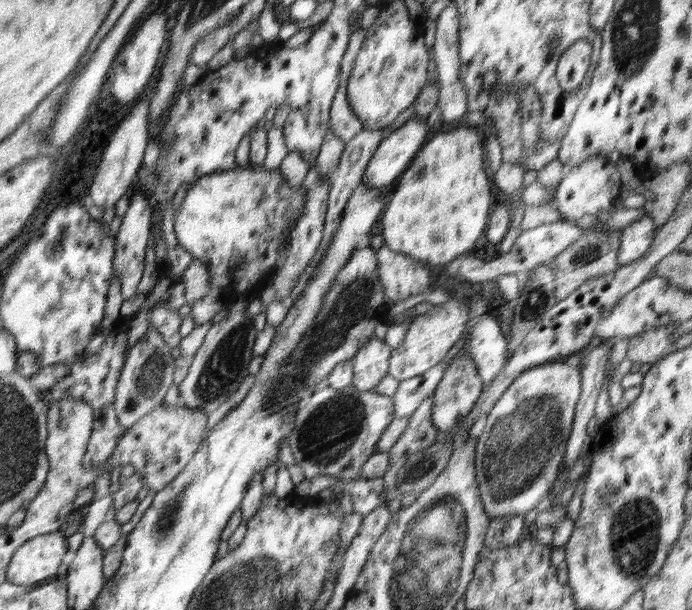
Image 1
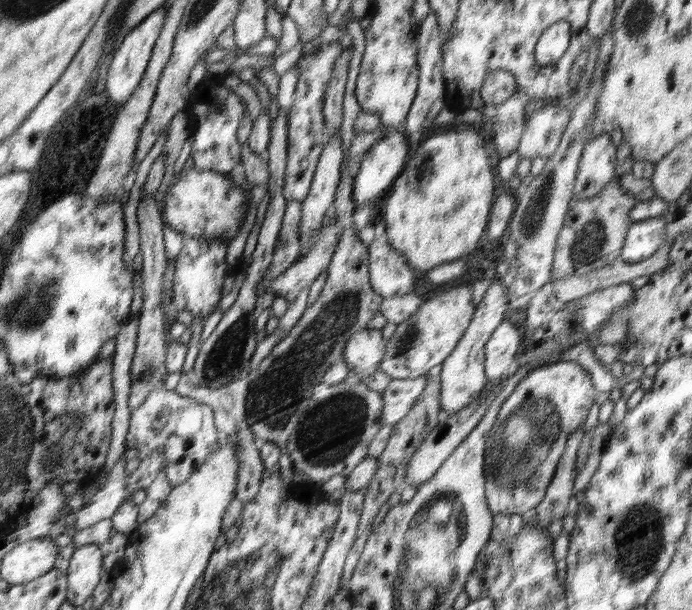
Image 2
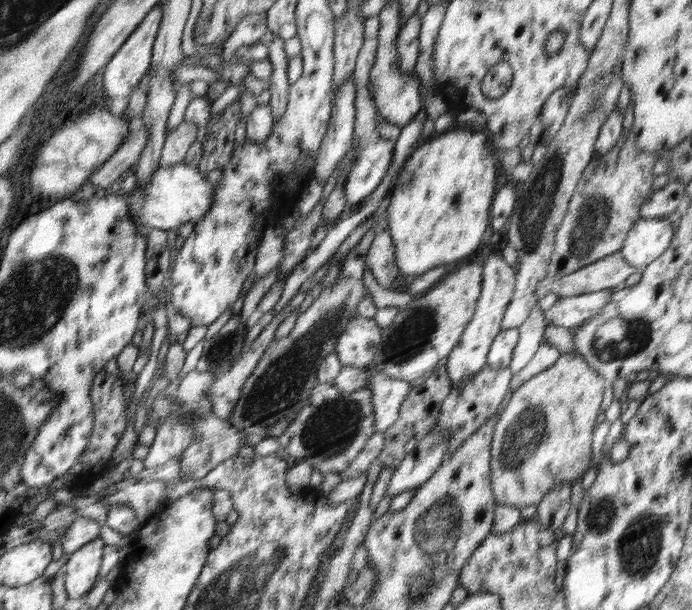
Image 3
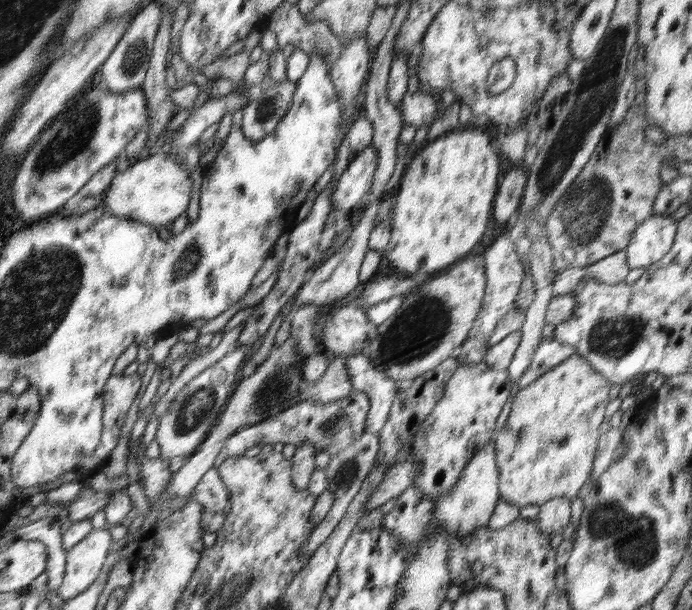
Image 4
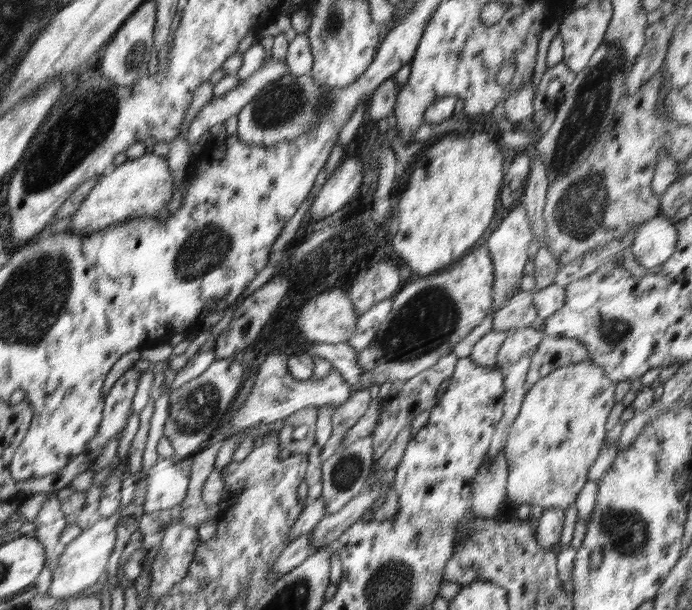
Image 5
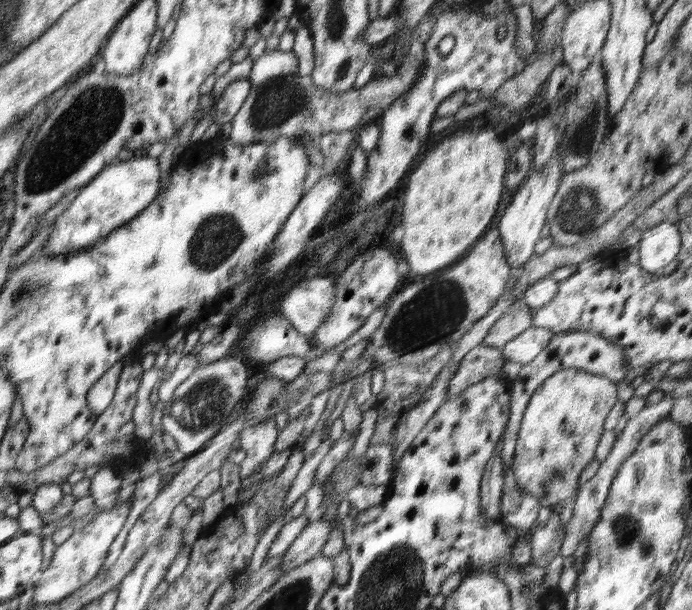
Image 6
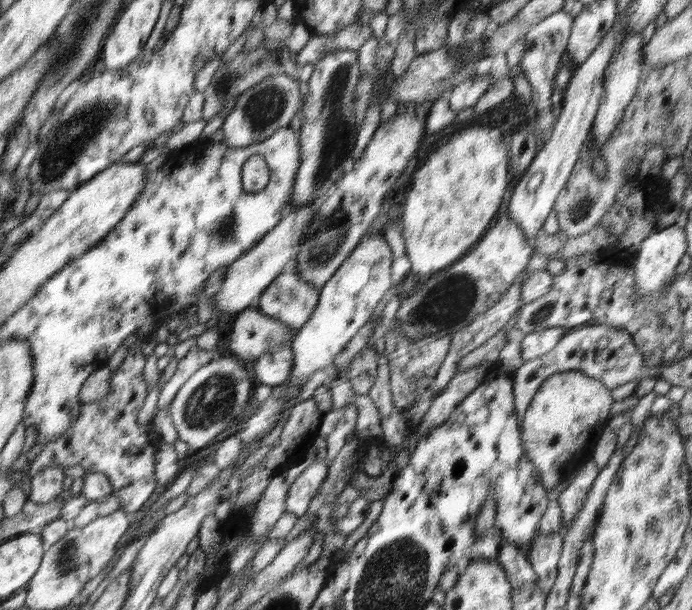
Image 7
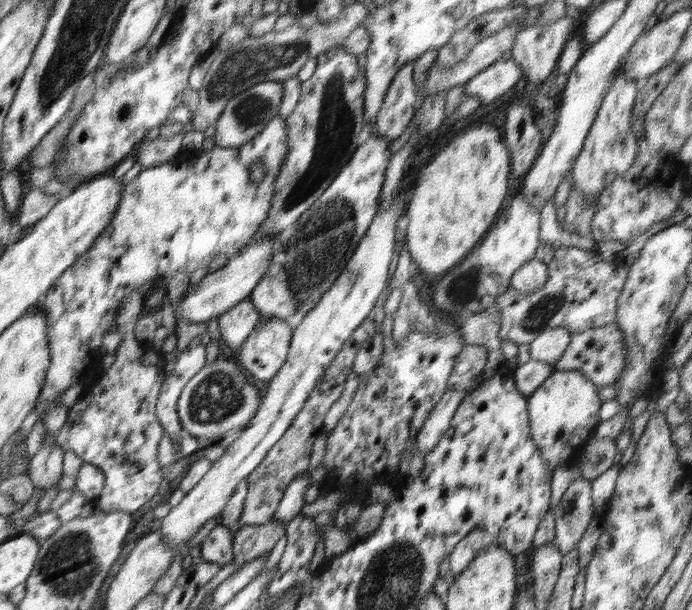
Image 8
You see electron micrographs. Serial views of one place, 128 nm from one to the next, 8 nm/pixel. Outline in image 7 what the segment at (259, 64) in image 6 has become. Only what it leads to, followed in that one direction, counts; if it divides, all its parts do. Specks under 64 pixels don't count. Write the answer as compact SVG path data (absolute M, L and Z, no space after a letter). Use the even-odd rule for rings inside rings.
M356 22L329 36L311 36L307 44L298 52L291 53L292 61L299 69L307 63L314 64L332 49L350 49L358 51L359 48L373 36L370 25L361 25Z

